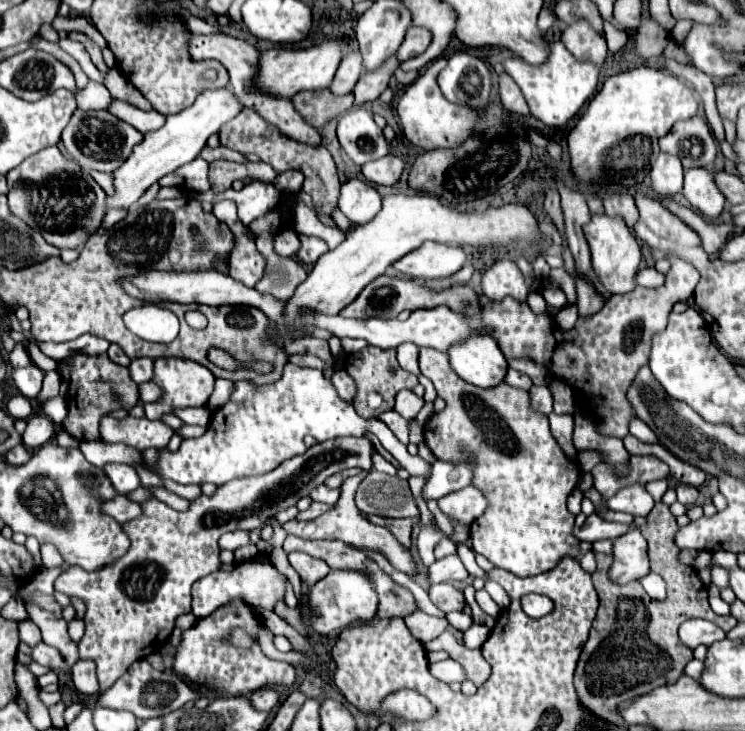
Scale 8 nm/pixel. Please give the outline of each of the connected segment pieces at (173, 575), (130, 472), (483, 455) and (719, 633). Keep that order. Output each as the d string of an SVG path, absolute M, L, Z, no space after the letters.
M346 438L346 446L312 446L306 454L298 454L288 458L280 466L276 466L270 474L250 476L232 480L216 490L214 496L200 496L190 504L188 512L178 512L166 506L164 502L152 498L142 504L142 516L124 524L124 532L128 534L132 546L130 550L112 566L104 566L94 572L86 572L82 568L66 568L54 582L58 592L68 596L80 596L86 602L86 634L78 642L80 658L94 660L98 666L98 682L100 690L108 690L128 668L132 662L142 660L144 656L160 652L160 648L168 642L174 620L180 614L190 612L190 588L202 576L208 576L220 568L218 560L218 538L226 532L234 530L254 530L262 528L270 516L278 510L294 506L300 498L308 496L312 488L322 484L328 476L342 472L344 468L372 468L372 444L366 438Z
M108 464L108 466L104 466L104 470L106 470L108 478L112 480L116 492L122 494L122 496L140 488L140 476L132 466L128 466L128 464Z
M420 348L420 370L432 380L438 396L446 402L442 412L428 418L424 426L424 440L432 454L444 462L476 460L472 486L476 486L488 500L488 508L470 526L472 550L486 556L496 568L504 568L514 576L536 576L552 570L562 558L580 556L580 540L572 536L574 514L566 508L566 498L576 488L580 478L578 462L566 458L556 440L550 434L548 418L530 408L530 396L526 390L500 384L496 388L478 388L454 374L444 352L434 348Z
M688 620L680 626L680 640L686 642L686 646L690 648L696 648L700 644L710 646L722 638L726 638L724 630L720 630L716 624L708 620Z

